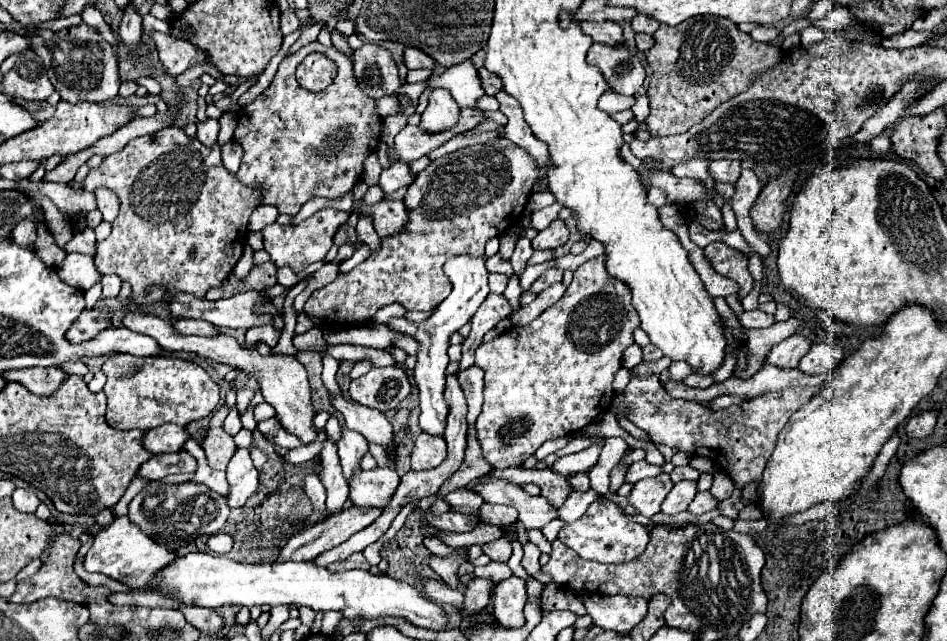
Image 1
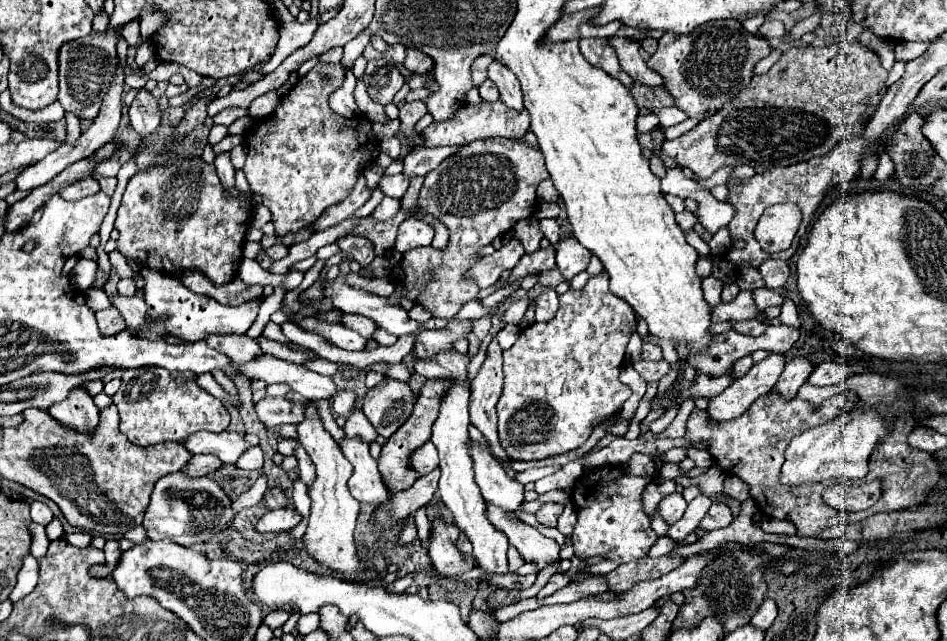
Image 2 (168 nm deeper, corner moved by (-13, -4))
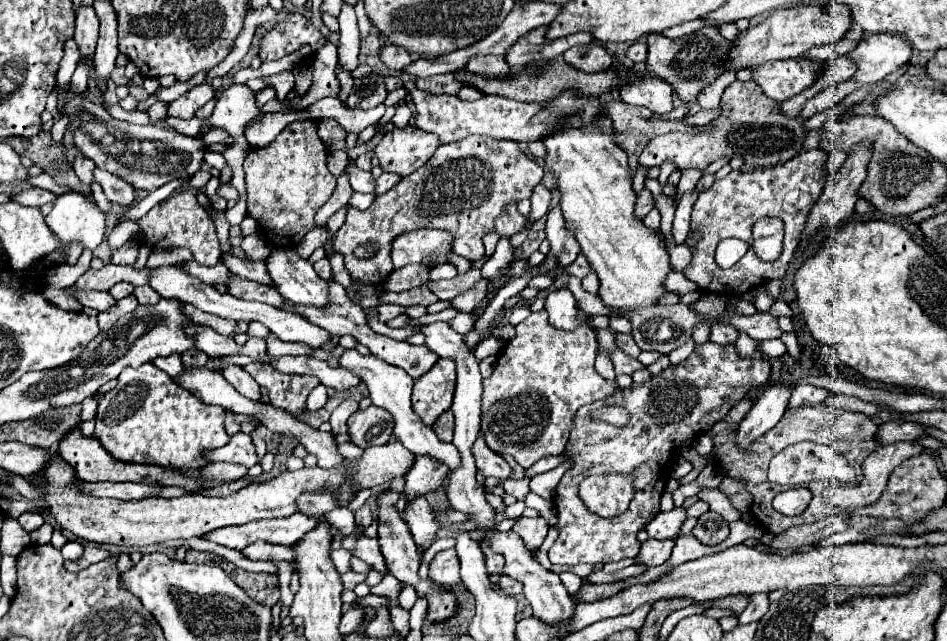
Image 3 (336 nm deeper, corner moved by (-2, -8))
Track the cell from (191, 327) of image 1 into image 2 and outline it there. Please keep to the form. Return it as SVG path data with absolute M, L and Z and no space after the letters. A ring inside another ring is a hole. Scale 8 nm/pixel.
M213 334L205 342L211 348L219 350L221 354L229 356L235 364L247 364L247 360L261 354L261 348L257 346L257 342L253 338L249 338L247 334L241 334L241 336L217 336L217 334Z

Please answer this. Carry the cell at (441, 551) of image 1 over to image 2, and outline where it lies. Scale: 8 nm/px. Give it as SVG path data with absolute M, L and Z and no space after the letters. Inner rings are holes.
M421 507L414 513L414 520L417 526L418 538L422 542L429 539L431 531L431 523L426 515L426 507Z

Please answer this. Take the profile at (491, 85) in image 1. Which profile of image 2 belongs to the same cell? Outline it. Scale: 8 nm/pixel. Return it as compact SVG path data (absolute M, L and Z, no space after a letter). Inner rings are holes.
M485 80L485 82L479 86L479 94L481 94L481 98L483 98L485 102L495 102L495 100L499 100L499 92L497 92L497 88L495 88L495 84L493 84L491 80Z

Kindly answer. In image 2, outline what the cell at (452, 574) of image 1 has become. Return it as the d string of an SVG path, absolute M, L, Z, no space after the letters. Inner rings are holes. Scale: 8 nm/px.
M441 518L431 522L431 536L429 536L429 556L435 570L445 576L453 578L457 574L469 572L475 566L473 556L465 556L457 550L455 540L459 538L459 528L455 524L447 524Z

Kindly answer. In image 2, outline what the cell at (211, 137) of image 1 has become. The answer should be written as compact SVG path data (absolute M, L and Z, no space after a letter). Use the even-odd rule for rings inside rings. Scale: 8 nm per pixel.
M223 152L215 158L215 168L217 168L217 176L223 184L225 190L231 190L235 186L235 170L231 166L231 160L229 160L229 152Z

